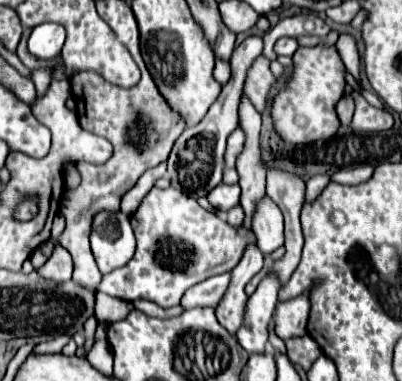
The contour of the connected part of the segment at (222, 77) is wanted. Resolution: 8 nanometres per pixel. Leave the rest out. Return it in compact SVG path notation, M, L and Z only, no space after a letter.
M216 58L216 66L214 66L214 78L220 84L226 84L230 78L230 64L226 64L222 58Z

